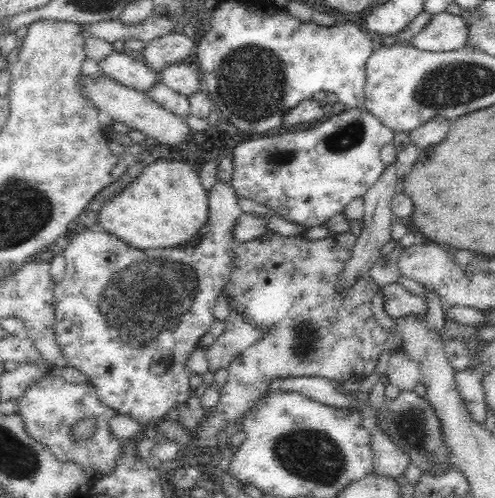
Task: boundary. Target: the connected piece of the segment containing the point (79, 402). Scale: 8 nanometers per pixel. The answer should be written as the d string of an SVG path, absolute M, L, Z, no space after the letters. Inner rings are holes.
M60 373L46 374L38 380L32 380L26 392L15 402L16 413L24 419L24 430L32 439L43 444L58 460L78 464L93 480L109 475L115 469L117 457L124 450L124 439L116 438L109 425L117 412L100 400L92 383L72 383L65 381ZM80 418L94 418L97 429L89 439L76 441L70 437L70 428Z

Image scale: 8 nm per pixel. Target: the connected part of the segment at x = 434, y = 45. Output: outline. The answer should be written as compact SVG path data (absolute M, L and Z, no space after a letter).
M442 11L432 15L428 24L407 43L421 51L448 52L462 49L467 40L468 27L464 19Z

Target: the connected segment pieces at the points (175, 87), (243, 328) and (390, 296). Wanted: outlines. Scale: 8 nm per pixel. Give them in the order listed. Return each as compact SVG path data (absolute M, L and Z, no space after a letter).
M184 61L168 64L159 72L159 80L174 92L190 96L203 88L199 71L192 64Z
M231 310L225 320L225 328L213 344L205 347L209 370L213 373L220 368L228 367L241 352L258 342L265 335L265 330L255 324L248 324L239 310Z
M400 283L388 284L381 288L383 295L383 309L392 318L417 314L424 316L426 312L426 301L420 296L414 296L406 291Z

